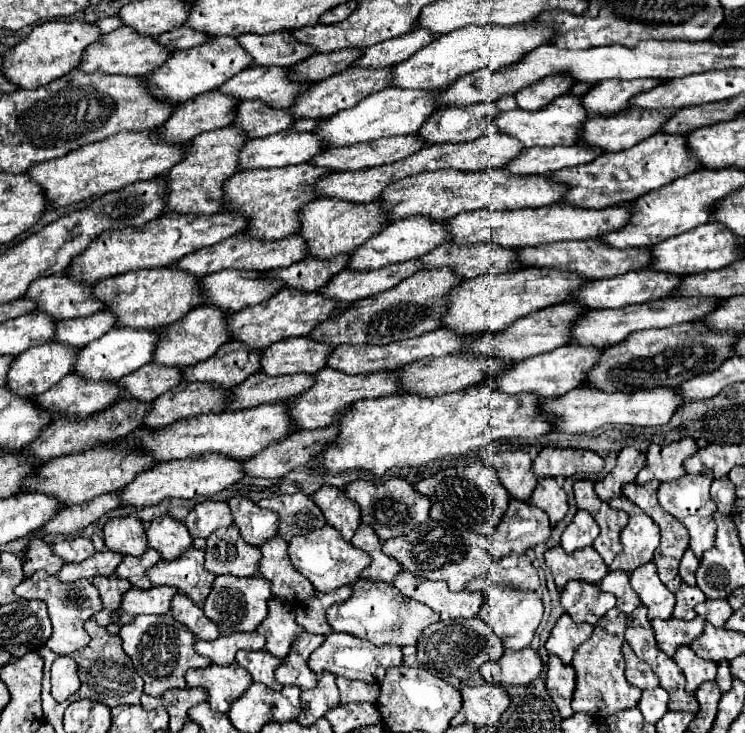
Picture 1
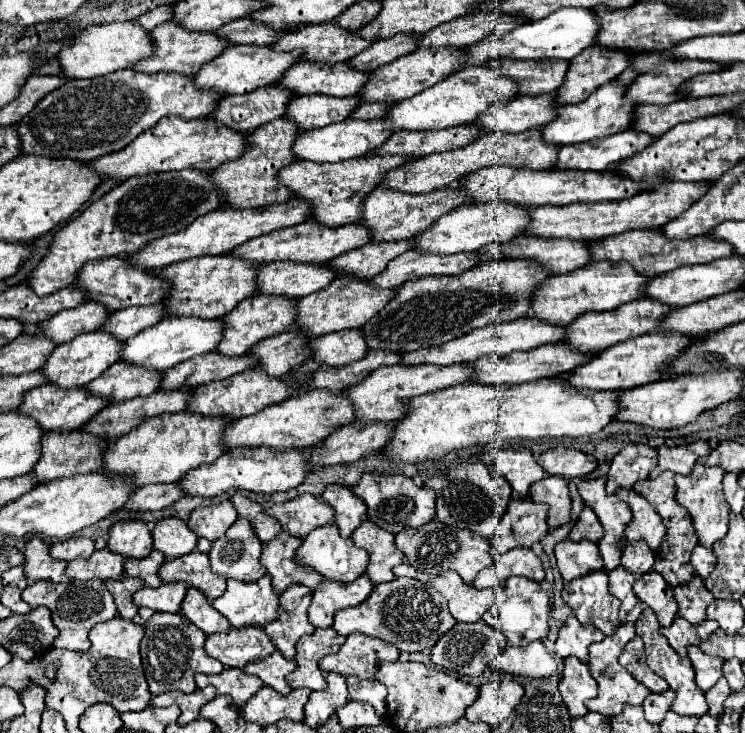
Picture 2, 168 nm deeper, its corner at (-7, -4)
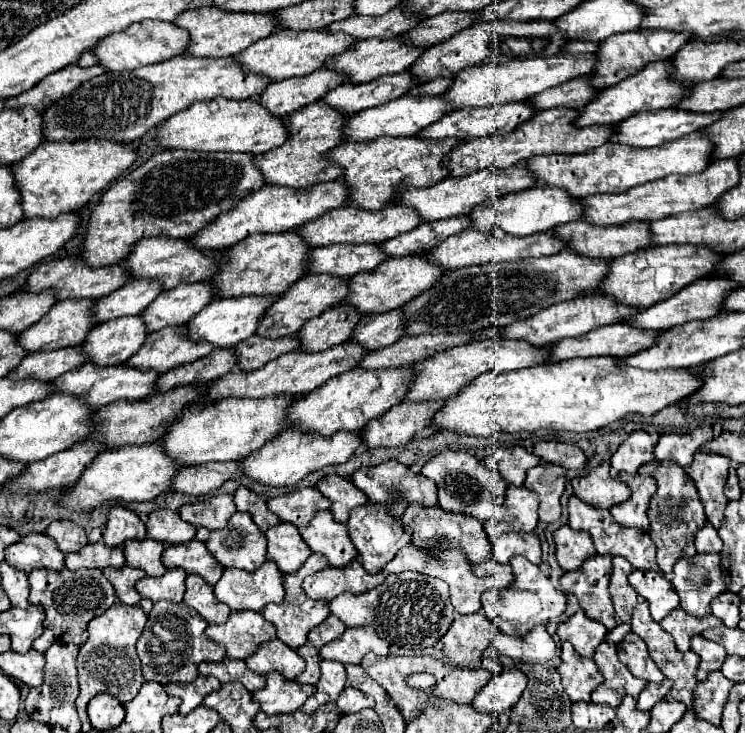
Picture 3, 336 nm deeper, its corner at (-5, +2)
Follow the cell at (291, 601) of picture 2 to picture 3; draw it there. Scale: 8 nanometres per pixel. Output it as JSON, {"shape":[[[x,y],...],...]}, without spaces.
{"shape":[[[313,553],[295,573],[285,575],[285,581],[283,581],[285,601],[283,601],[281,605],[269,603],[269,605],[263,609],[263,617],[277,627],[277,637],[279,637],[285,645],[289,645],[291,649],[299,649],[301,645],[305,645],[307,633],[309,633],[315,625],[323,623],[323,621],[329,617],[329,607],[327,607],[325,601],[313,601],[313,599],[307,597],[307,593],[303,593],[303,579],[305,579],[305,575],[313,575],[313,573],[325,569],[325,567],[327,567],[327,559],[321,557],[321,555],[317,555],[317,553]]]}

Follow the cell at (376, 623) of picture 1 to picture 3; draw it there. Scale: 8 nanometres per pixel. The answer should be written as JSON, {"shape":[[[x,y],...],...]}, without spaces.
{"shape":[[[409,571],[399,575],[387,575],[381,585],[367,593],[339,595],[331,601],[329,611],[339,617],[345,627],[373,627],[377,631],[381,627],[381,639],[411,651],[423,651],[427,647],[433,647],[447,633],[455,619],[447,585],[439,579],[423,577],[421,573]]]}

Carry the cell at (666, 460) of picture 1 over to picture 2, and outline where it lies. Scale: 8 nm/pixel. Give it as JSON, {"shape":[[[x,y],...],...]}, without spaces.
{"shape":[[[695,441],[695,443],[679,445],[679,447],[661,447],[659,449],[659,465],[653,469],[651,477],[661,475],[663,471],[689,475],[689,471],[693,471],[693,465],[697,463],[697,459],[703,455],[709,455],[707,441]]]}

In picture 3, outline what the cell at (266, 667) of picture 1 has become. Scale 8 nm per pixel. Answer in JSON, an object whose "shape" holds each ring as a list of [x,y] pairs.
{"shape":[[[279,639],[261,645],[259,651],[247,657],[245,663],[255,673],[267,675],[271,671],[277,671],[287,681],[293,681],[305,669],[305,661]]]}

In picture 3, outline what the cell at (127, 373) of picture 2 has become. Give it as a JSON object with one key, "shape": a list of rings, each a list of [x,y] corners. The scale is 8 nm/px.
{"shape":[[[165,327],[161,331],[149,333],[141,349],[129,361],[125,361],[125,365],[139,371],[155,371],[157,375],[163,375],[213,351],[211,345],[187,341],[183,335],[185,331],[181,327]]]}

